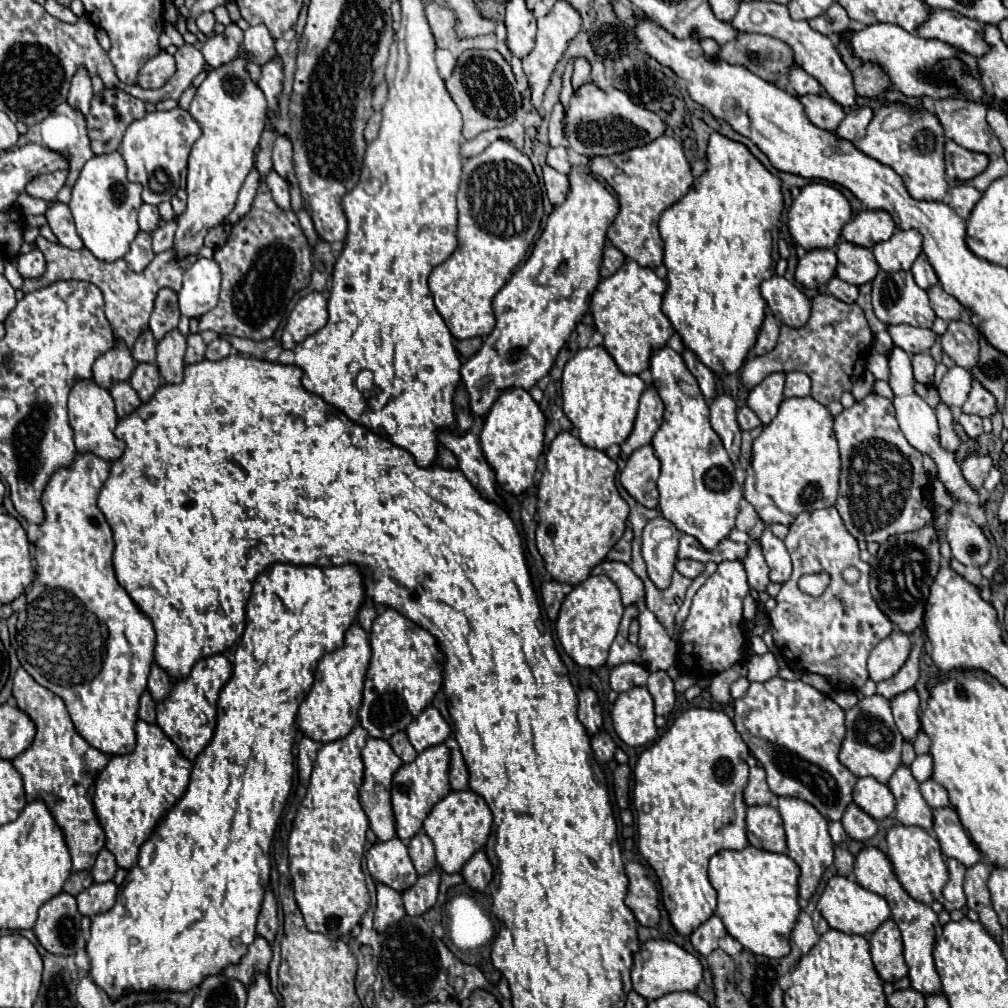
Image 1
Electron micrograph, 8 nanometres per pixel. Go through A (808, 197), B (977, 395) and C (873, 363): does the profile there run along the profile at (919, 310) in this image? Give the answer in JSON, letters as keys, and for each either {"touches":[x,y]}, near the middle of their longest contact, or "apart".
{"A":"apart","B":"apart","C":"apart"}

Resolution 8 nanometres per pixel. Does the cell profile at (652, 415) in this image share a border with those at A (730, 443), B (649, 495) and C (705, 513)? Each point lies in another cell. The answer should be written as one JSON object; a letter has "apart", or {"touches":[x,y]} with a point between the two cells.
{"A":"apart","B":{"touches":[637,449]},"C":{"touches":[662,414]}}

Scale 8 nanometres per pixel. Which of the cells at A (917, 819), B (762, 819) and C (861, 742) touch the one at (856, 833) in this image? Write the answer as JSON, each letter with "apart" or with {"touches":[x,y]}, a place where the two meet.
{"A":"apart","B":"apart","C":"apart"}

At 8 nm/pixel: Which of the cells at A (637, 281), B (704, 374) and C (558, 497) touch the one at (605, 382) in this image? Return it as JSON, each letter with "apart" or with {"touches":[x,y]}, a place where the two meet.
{"A":{"touches":[614,361]},"B":"apart","C":{"touches":[588,445]}}

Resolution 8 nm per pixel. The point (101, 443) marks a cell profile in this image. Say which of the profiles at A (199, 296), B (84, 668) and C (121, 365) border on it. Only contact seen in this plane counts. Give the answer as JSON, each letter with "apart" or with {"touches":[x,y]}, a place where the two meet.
{"A":"apart","B":{"touches":[94,455]},"C":{"touches":[99,385]}}

